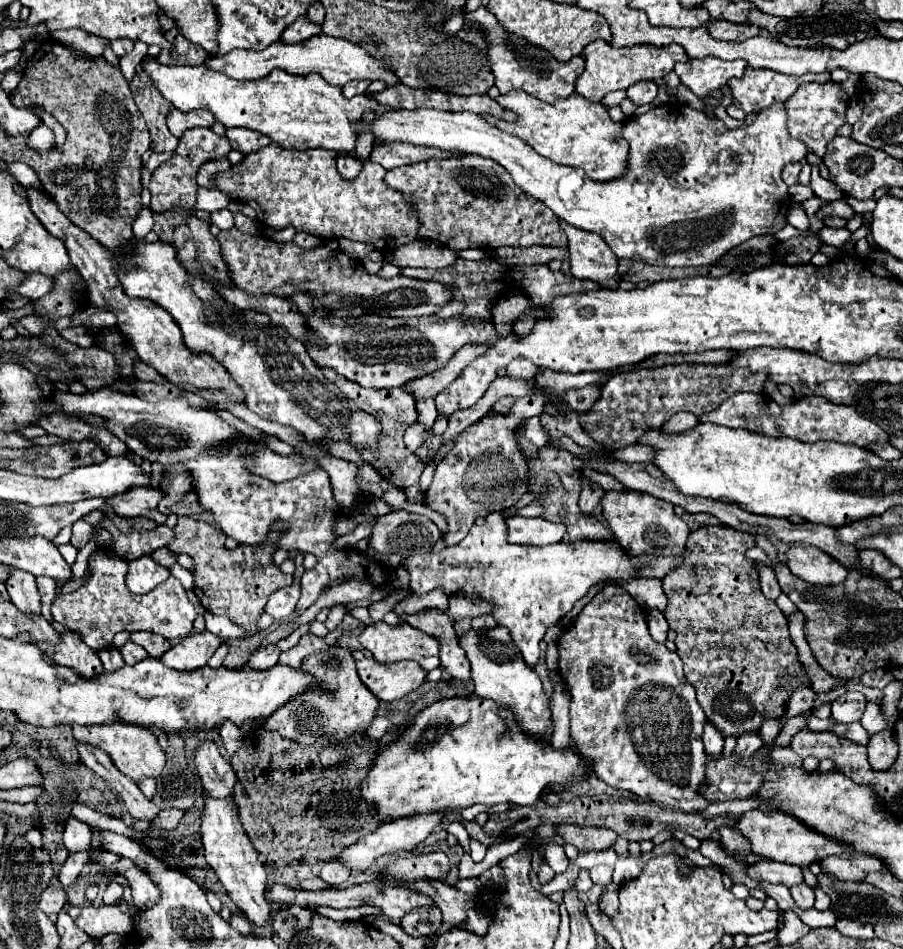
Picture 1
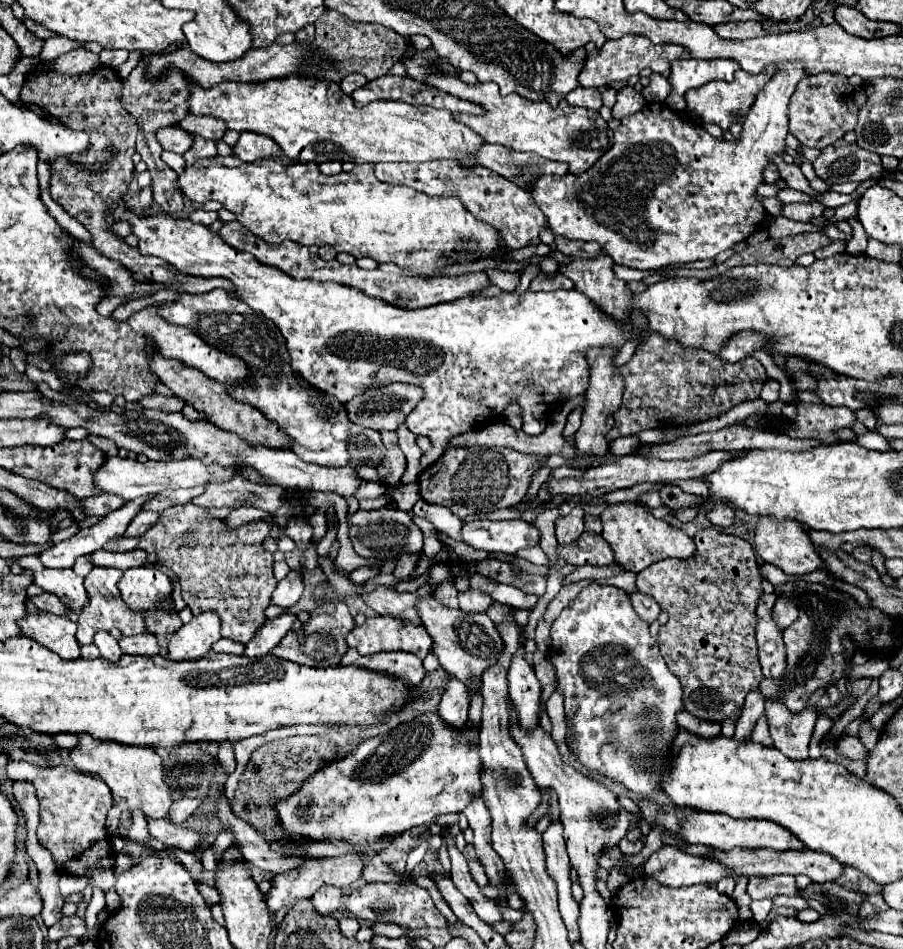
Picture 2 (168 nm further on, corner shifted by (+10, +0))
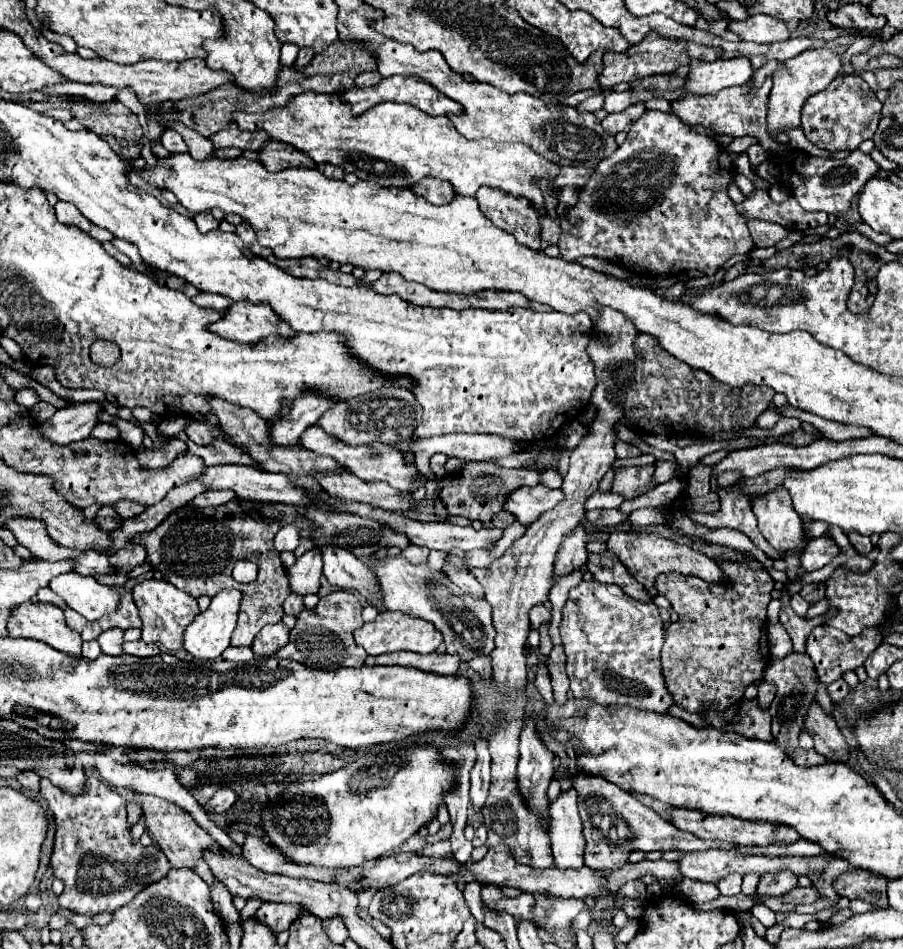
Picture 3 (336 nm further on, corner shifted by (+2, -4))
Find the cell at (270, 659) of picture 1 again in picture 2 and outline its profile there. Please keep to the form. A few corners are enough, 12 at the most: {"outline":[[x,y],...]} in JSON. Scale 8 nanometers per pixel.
{"outline":[[296,614],[266,620],[246,644],[244,656],[258,658],[292,628]]}

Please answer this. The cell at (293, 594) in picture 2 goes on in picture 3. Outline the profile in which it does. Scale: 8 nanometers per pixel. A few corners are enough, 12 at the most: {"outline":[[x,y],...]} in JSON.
{"outline":[[312,548],[288,568],[292,592],[318,594],[322,552]]}

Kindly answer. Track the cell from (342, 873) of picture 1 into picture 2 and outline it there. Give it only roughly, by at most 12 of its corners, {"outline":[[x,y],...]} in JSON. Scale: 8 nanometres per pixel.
{"outline":[[322,886],[312,904],[320,914],[342,906],[342,888]]}

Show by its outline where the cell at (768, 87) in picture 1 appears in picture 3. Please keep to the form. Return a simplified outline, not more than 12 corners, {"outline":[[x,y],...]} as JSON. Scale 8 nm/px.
{"outline":[[772,80],[684,94],[670,112],[686,126],[768,142]]}

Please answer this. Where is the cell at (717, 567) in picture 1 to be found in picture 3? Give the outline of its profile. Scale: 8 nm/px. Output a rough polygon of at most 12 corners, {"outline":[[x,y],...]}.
{"outline":[[666,574],[662,676],[686,712],[726,710],[770,662],[774,580]]}

